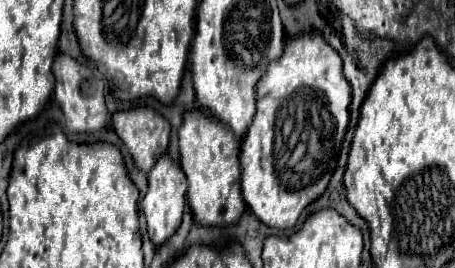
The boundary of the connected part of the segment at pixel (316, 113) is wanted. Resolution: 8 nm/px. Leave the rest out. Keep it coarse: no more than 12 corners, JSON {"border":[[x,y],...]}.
{"border":[[322,33],[254,87],[242,197],[296,225],[324,193],[350,83]]}

